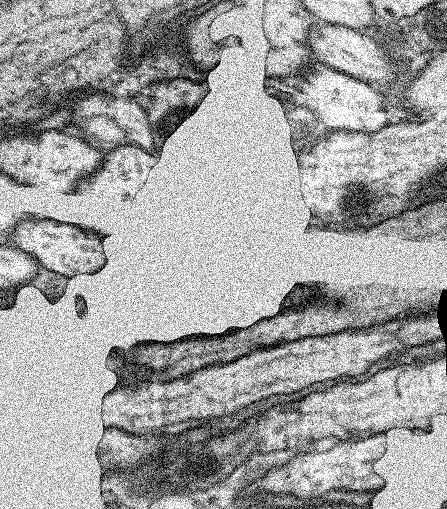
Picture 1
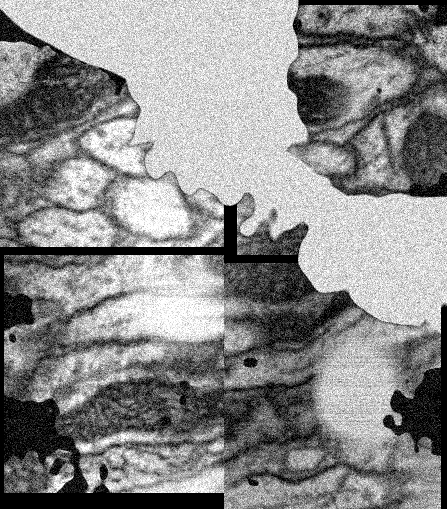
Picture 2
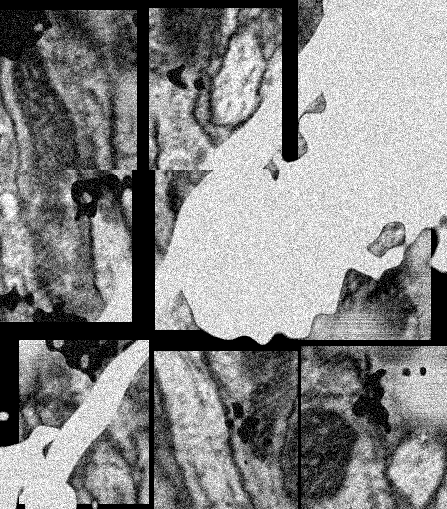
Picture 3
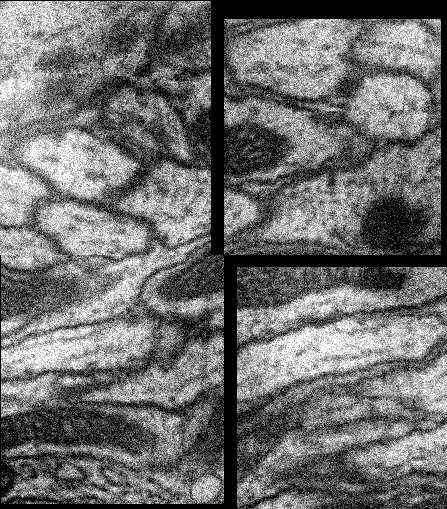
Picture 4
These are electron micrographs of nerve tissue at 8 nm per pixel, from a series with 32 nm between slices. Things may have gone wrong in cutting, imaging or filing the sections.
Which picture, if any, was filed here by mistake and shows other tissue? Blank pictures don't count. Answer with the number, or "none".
none

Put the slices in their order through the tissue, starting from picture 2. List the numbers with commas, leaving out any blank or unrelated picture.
2, 3, 4, 1

